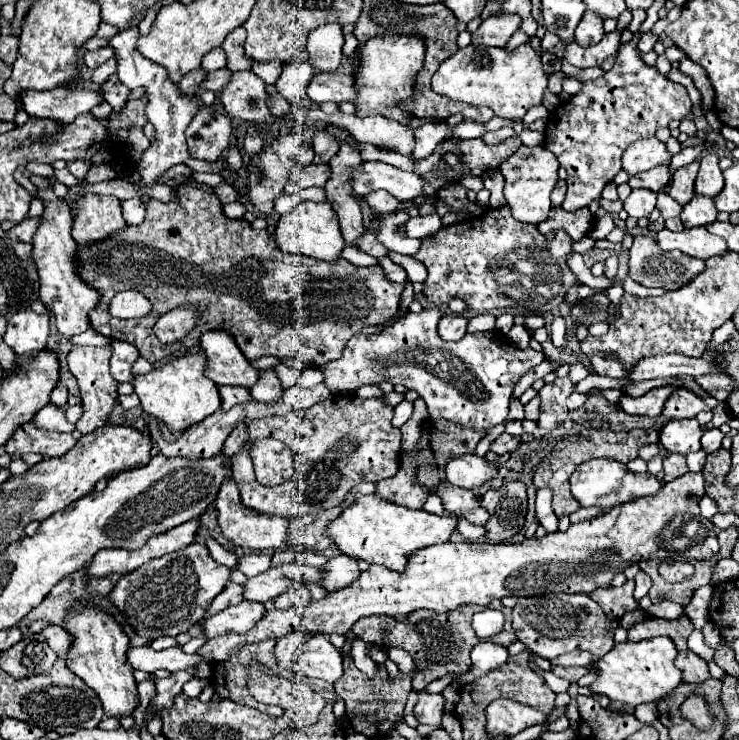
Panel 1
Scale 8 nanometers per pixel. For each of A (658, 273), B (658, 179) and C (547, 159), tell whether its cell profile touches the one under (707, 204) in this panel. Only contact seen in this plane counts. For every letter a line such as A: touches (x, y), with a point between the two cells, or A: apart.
A: apart
B: apart
C: apart

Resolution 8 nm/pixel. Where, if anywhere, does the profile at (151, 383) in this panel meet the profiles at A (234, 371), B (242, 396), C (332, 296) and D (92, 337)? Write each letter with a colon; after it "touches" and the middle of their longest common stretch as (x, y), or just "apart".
A: touches (204, 370)
B: touches (219, 396)
C: touches (178, 355)
D: apart

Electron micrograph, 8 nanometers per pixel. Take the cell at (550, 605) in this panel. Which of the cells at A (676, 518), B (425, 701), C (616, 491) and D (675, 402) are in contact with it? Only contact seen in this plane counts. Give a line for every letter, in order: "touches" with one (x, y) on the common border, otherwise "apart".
A: touches (554, 591)
B: apart
C: apart
D: apart

